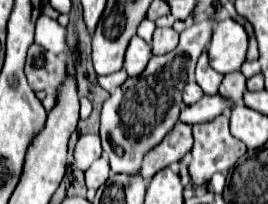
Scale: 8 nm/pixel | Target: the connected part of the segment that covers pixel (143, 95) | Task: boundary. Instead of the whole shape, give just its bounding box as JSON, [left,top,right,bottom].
[100,19,208,175]

